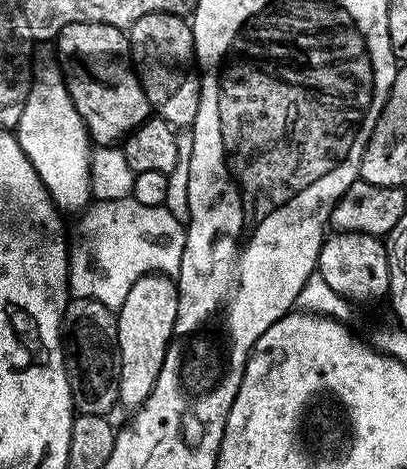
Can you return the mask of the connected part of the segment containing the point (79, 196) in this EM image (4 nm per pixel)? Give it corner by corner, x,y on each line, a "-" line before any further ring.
54,60
43,61
34,66
31,79
31,90
25,99
25,107
21,111
21,119
17,126
19,146
37,171
37,175
47,189
51,192
51,198
60,210
88,208
91,196
91,180
89,179
89,163
93,142
88,133
81,115
77,115
77,109
73,107
73,101
67,91
67,82
63,70

